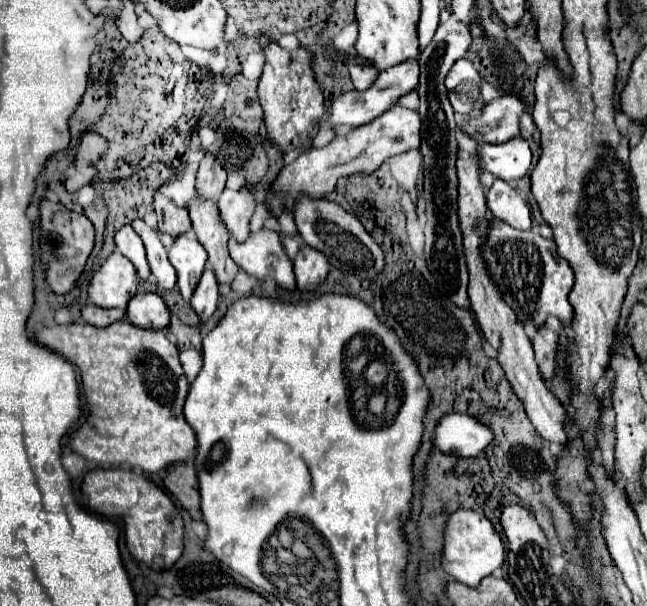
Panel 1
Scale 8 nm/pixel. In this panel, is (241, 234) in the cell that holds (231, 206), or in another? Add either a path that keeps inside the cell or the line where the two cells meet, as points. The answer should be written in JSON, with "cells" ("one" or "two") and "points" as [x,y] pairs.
{"cells":"one","points":[[232,220]]}

